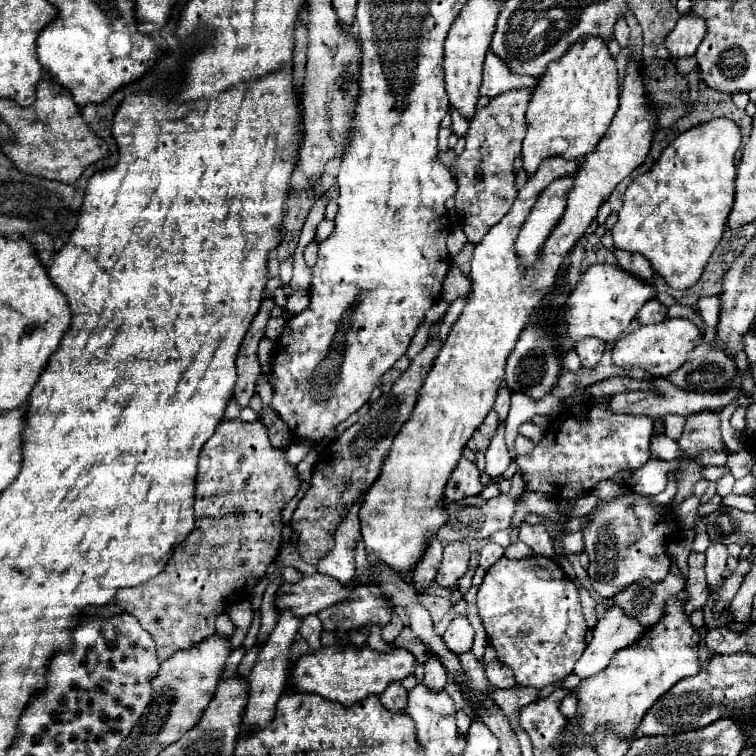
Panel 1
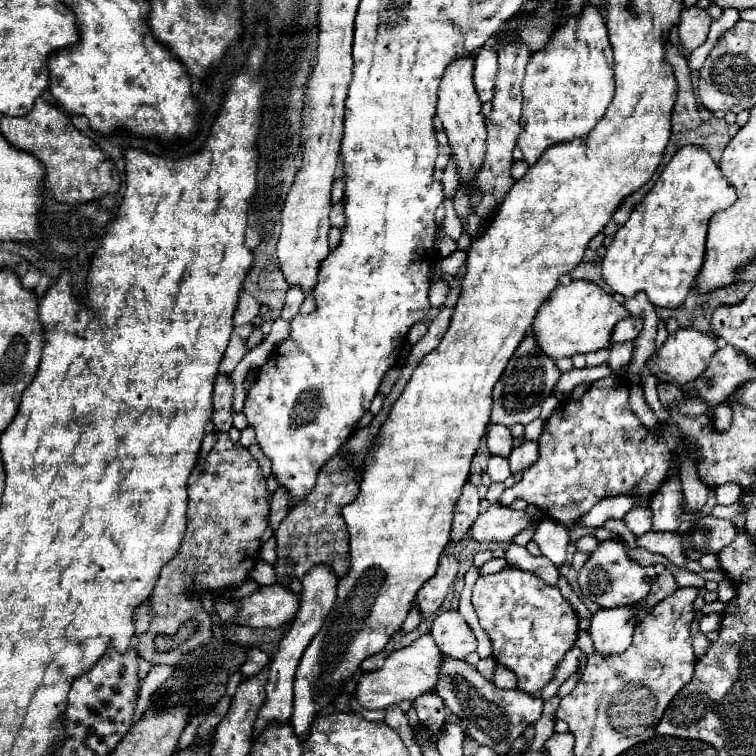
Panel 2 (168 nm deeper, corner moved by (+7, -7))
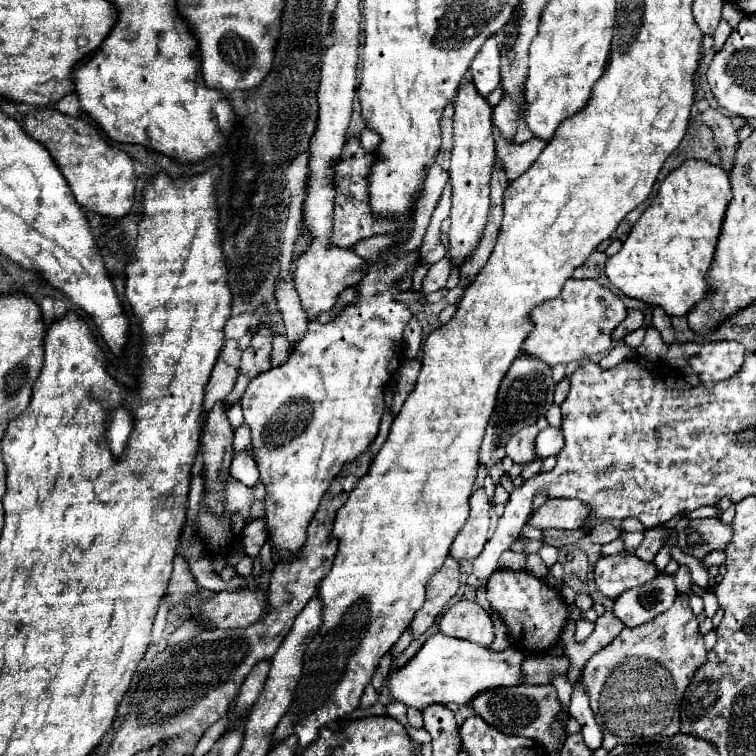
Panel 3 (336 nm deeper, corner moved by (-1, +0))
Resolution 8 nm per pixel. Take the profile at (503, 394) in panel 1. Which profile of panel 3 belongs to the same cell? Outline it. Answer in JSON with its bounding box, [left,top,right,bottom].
[507,425,539,463]

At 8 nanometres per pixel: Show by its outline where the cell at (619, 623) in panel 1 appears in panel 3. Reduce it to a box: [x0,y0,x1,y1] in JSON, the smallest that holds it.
[613,573,677,629]

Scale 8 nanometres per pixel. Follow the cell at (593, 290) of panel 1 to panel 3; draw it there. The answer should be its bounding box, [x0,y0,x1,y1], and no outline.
[523,279,627,367]

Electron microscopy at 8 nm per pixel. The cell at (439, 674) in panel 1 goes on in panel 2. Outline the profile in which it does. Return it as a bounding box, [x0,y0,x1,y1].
[415,694,445,734]

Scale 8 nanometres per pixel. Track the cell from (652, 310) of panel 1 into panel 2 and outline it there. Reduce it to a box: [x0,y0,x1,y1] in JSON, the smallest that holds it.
[611,316,643,342]

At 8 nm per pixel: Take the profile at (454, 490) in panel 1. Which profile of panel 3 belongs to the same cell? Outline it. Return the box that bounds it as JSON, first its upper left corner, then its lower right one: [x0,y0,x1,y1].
[451,489,491,561]

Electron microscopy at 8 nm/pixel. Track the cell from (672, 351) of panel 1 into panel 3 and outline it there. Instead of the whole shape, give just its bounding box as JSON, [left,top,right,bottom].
[681,341,745,383]

